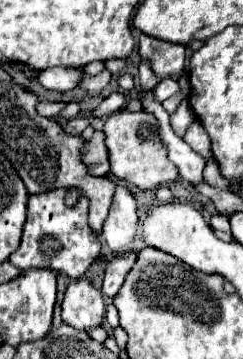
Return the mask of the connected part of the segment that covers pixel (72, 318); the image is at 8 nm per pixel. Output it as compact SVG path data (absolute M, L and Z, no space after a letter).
M85 279L71 283L63 299L63 321L79 331L91 331L95 327L101 327L103 319L105 319L103 293L97 291Z

